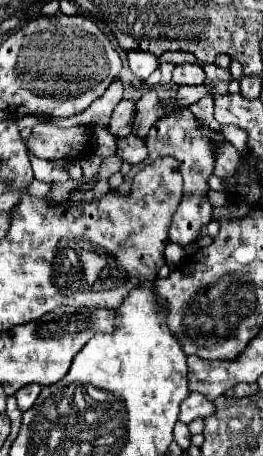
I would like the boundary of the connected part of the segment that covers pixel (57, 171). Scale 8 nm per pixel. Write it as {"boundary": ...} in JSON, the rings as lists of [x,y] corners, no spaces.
{"boundary":[[[29,152],[29,160],[34,172],[34,178],[47,183],[61,183],[69,179],[68,164],[64,159],[46,161],[37,158]]]}

